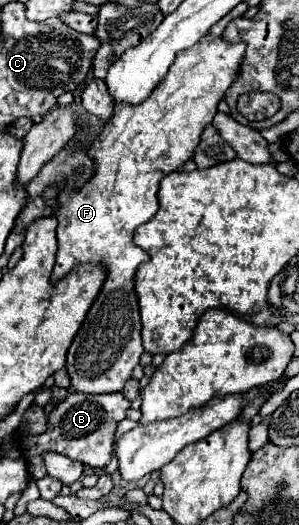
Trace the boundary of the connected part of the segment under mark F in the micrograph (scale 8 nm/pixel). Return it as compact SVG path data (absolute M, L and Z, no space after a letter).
M207 33L205 37L201 37L201 41L199 41L197 45L193 45L193 47L189 47L189 49L177 53L175 63L169 67L169 73L161 79L161 83L157 85L157 89L153 89L153 93L151 93L141 105L115 105L115 113L113 113L111 121L105 123L103 133L97 137L97 141L95 141L95 143L91 145L91 149L87 151L87 155L93 159L95 165L93 165L93 175L91 175L91 179L83 185L83 189L81 189L81 191L75 191L75 193L61 191L61 195L59 195L61 201L59 201L59 209L57 209L57 219L59 219L59 227L57 227L57 255L55 255L55 269L53 269L53 277L51 277L51 279L57 281L57 279L65 277L75 265L79 265L79 263L89 263L89 261L99 261L99 263L107 265L107 269L109 269L103 289L101 289L97 301L93 303L93 307L89 309L87 319L85 319L85 323L81 325L79 333L75 335L73 345L69 347L69 353L67 353L67 365L65 365L65 367L67 367L67 373L69 373L69 377L71 377L73 391L91 393L91 395L93 395L93 393L115 393L115 391L121 391L123 385L125 385L125 381L131 377L133 367L139 365L139 357L141 357L141 353L143 353L143 341L141 341L141 317L139 317L137 295L135 295L135 289L133 289L133 277L135 277L137 267L139 267L141 263L149 261L149 257L147 257L147 253L145 253L141 247L137 247L137 245L133 243L133 231L135 231L141 223L147 223L147 221L157 213L157 209L159 209L159 201L157 201L159 181L161 181L165 175L169 175L171 171L179 171L179 169L183 167L183 163L189 161L189 159L193 157L193 153L195 153L195 149L197 149L197 145L199 145L199 141L201 141L203 129L213 121L213 117L215 117L215 113L217 113L219 101L223 99L225 91L233 85L233 81L235 81L237 75L239 75L239 69L241 69L241 63L243 63L243 55L245 55L245 43L227 43L227 41L223 39L223 35L215 37L215 35L211 35L211 33Z

